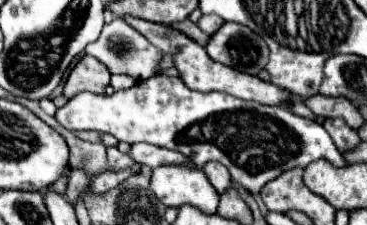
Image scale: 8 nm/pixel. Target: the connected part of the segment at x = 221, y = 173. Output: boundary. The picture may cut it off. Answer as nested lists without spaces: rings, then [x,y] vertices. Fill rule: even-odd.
[[[210,162],[206,166],[202,166],[204,174],[208,176],[210,184],[218,190],[218,194],[226,192],[226,188],[230,188],[230,174],[228,174],[228,168],[222,166],[222,164],[216,164],[216,162]]]

